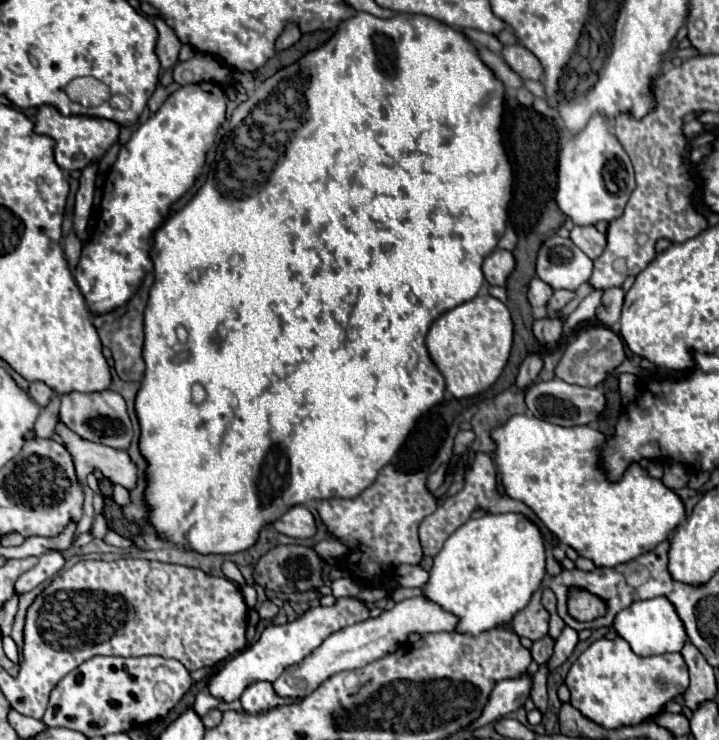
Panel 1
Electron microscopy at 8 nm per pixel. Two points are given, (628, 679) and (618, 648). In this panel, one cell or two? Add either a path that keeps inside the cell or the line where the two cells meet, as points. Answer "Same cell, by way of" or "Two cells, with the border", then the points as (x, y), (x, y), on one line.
Same cell, by way of (631, 671)

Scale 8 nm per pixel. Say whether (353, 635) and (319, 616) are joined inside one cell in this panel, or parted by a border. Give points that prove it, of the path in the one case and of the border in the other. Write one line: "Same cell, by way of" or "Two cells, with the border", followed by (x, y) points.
Two cells, with the border (308, 655), (315, 648), (318, 648), (331, 634), (338, 632), (341, 628), (345, 628), (345, 626), (364, 622), (370, 617)

